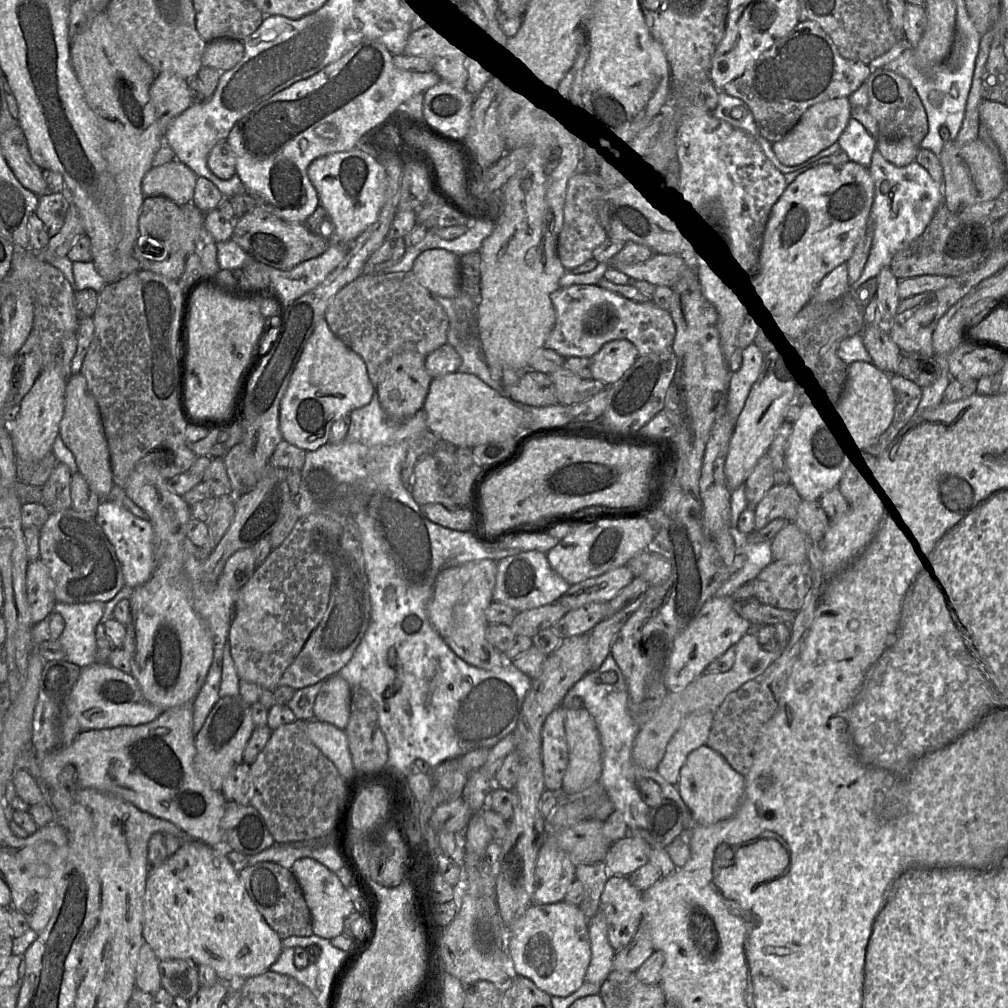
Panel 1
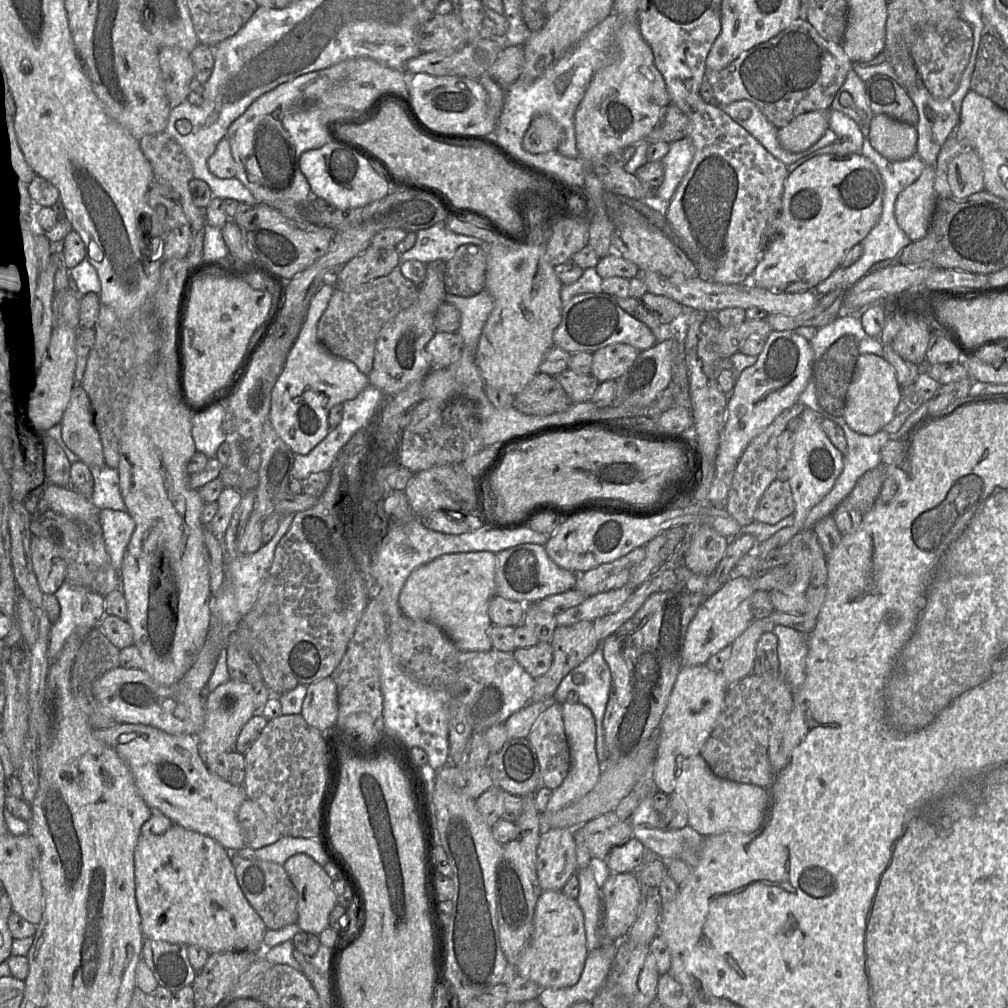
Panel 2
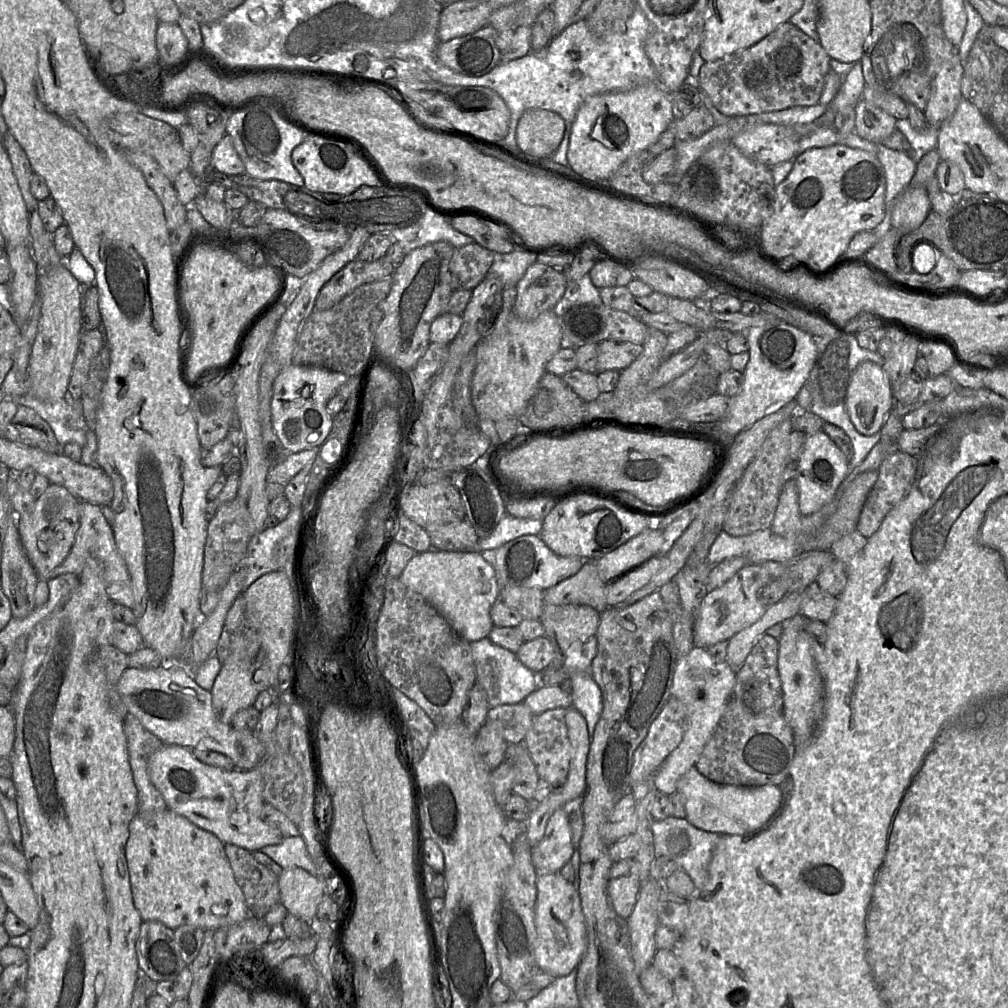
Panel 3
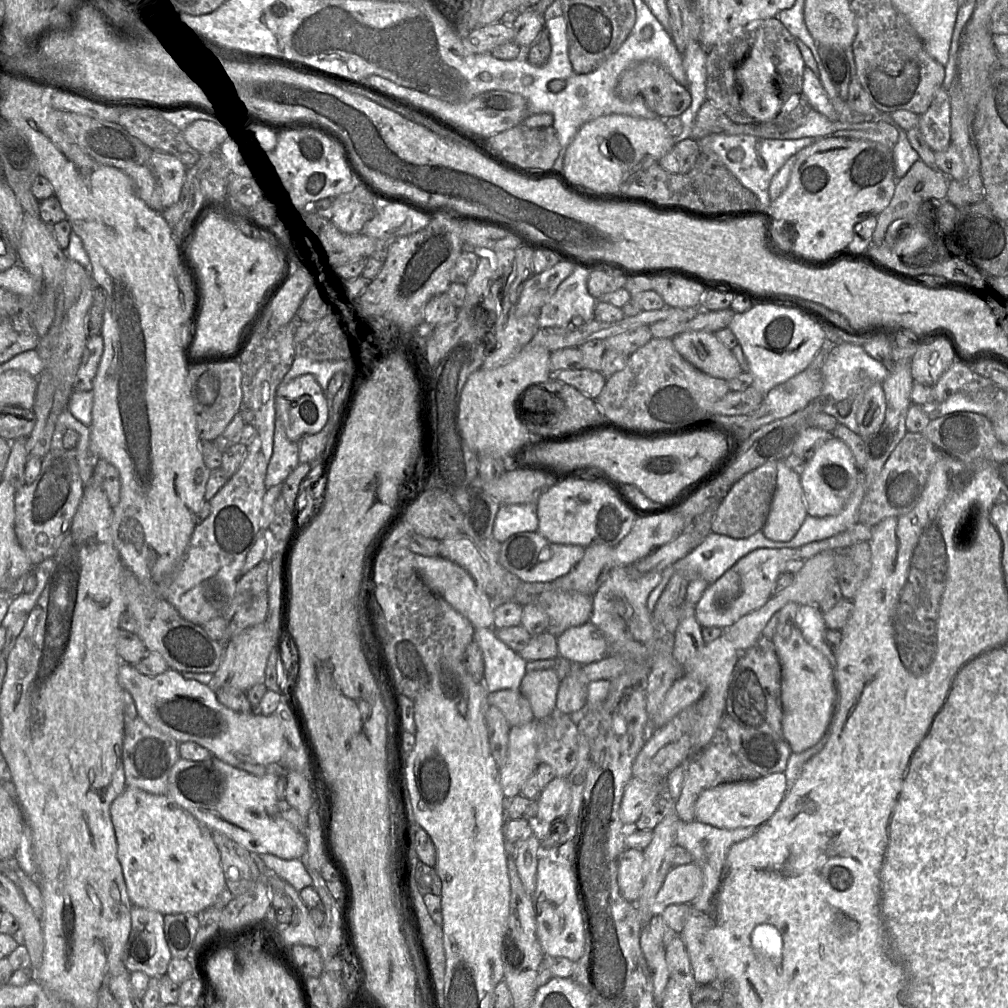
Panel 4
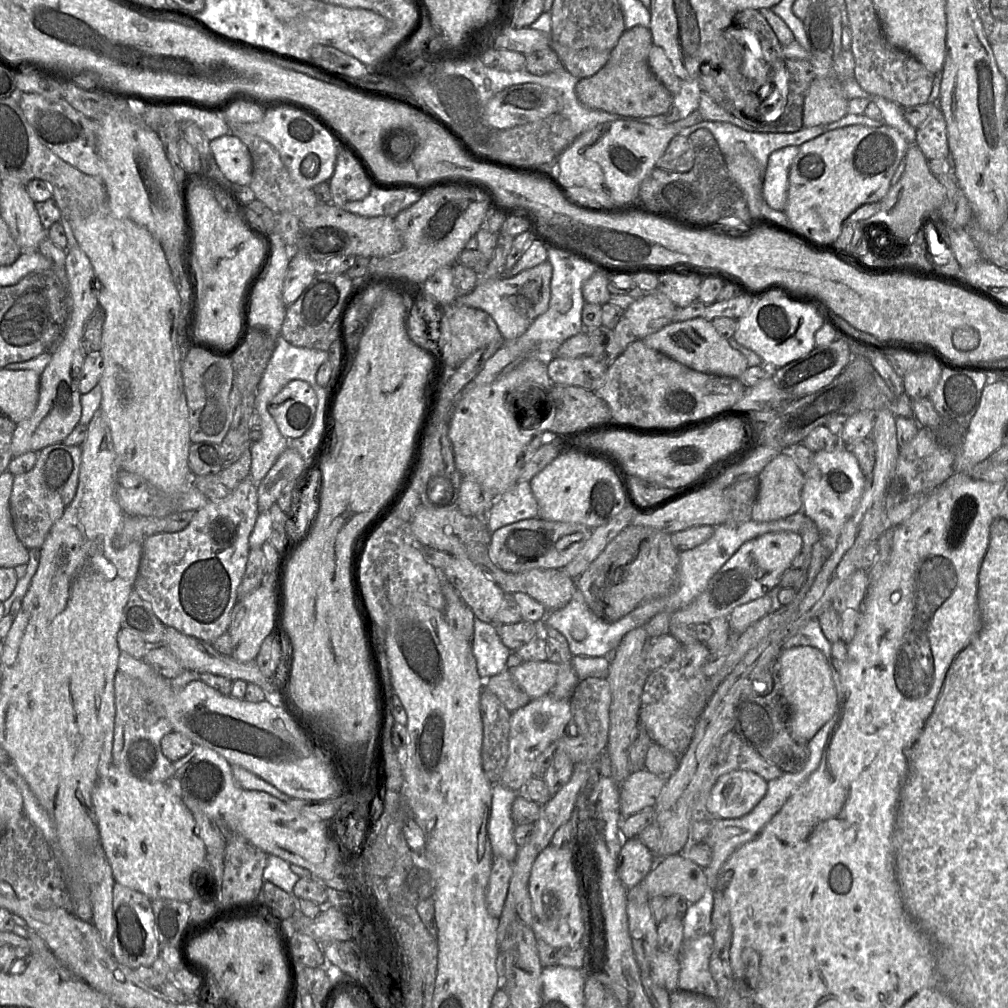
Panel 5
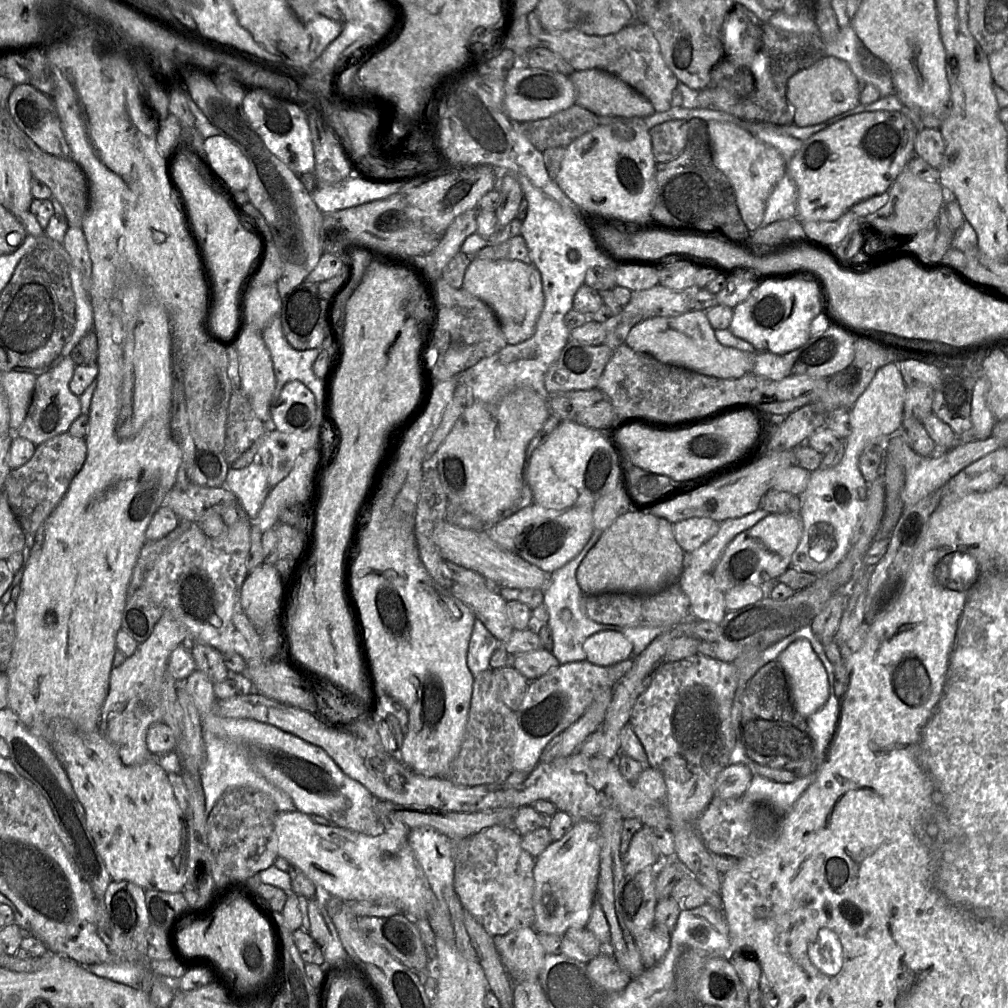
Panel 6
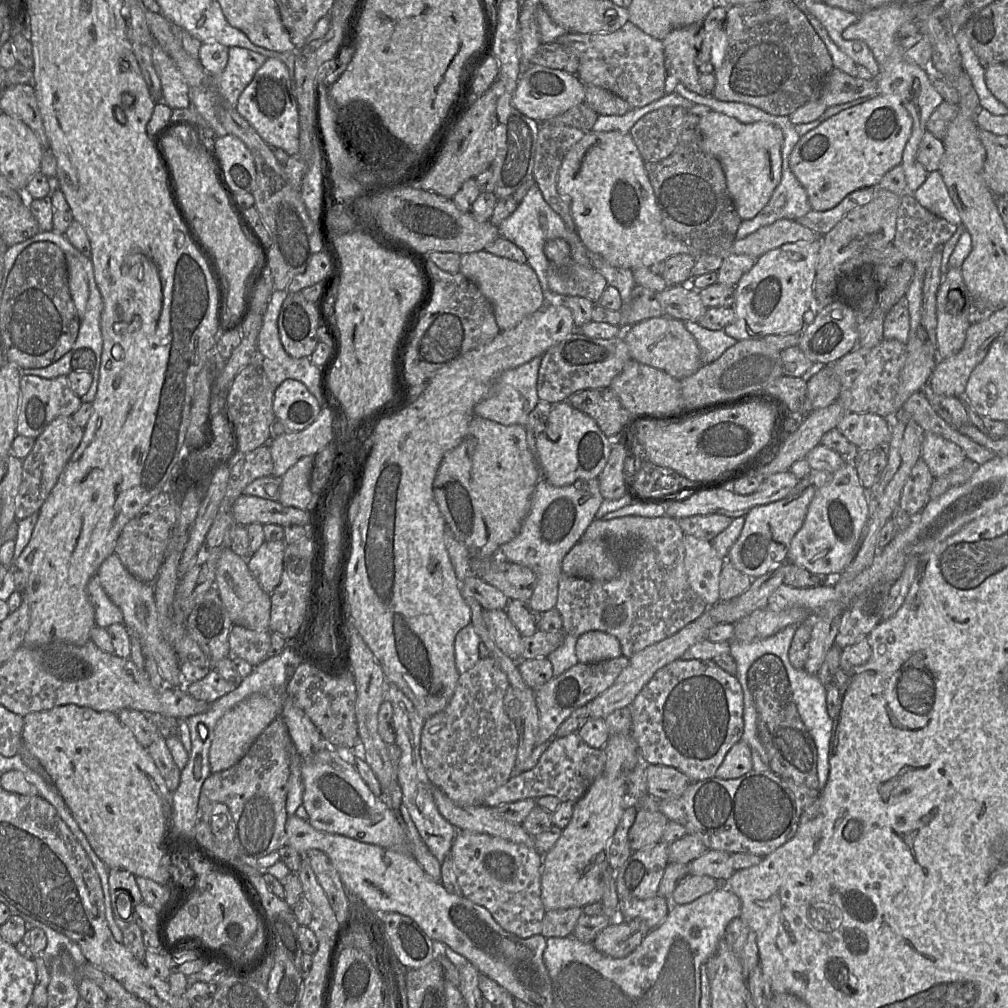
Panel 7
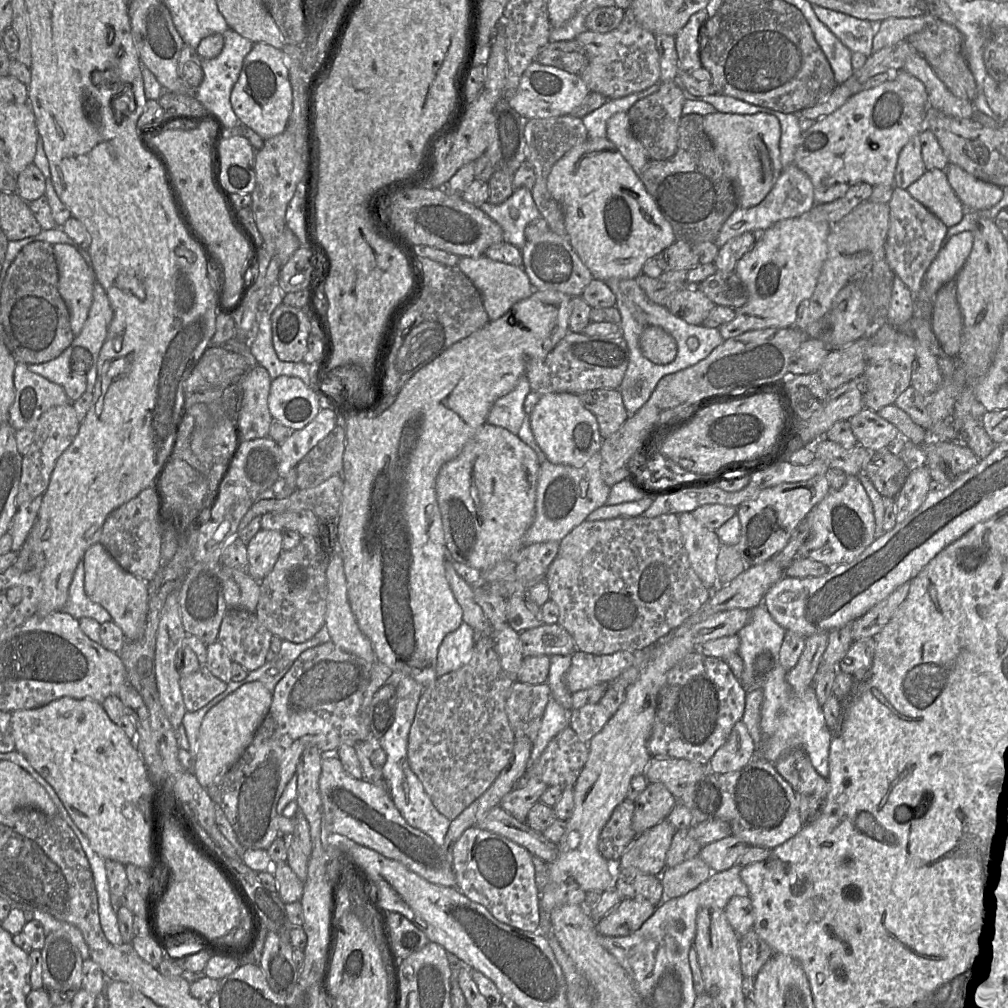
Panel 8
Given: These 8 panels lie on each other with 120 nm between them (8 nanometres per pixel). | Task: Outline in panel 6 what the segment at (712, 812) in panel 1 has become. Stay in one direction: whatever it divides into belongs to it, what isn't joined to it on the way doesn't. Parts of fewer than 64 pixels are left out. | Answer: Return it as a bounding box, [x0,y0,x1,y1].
[714,763,754,799]

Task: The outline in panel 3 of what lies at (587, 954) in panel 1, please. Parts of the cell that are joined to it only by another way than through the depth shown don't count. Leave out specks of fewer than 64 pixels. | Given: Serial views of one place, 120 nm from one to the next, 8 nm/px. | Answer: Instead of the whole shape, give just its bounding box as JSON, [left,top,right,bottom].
[534,872,586,977]

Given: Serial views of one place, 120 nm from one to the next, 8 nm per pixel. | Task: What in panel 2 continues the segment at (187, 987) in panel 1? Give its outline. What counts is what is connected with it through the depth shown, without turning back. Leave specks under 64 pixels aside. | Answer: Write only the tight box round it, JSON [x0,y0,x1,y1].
[141,938,197,994]

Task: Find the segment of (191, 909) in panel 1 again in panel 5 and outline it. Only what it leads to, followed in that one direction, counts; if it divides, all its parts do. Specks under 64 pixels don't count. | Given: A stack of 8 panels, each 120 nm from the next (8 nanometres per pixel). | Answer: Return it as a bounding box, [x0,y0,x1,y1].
[92,764,206,903]

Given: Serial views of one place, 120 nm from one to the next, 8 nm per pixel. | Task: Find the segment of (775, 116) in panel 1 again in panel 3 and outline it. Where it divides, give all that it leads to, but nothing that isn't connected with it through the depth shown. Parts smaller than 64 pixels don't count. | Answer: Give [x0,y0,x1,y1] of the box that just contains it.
[699,22,831,117]

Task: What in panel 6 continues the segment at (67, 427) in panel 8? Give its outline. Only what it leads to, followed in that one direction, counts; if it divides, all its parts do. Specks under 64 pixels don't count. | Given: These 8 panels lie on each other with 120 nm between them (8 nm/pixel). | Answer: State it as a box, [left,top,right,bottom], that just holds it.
[2,432,85,533]

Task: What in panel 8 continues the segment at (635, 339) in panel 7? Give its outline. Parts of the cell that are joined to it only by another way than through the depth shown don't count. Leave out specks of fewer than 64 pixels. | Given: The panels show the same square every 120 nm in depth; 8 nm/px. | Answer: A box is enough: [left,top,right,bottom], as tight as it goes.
[640,326,677,365]

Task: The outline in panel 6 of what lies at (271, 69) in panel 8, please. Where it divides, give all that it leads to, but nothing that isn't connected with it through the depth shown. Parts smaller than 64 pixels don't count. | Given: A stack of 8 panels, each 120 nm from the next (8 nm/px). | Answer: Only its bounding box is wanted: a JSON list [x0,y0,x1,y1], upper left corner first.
[241,88,315,175]

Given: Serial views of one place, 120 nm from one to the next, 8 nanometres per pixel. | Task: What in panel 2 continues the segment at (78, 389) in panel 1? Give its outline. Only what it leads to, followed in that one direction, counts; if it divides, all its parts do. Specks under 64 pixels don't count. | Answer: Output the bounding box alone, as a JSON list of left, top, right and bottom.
[60,384,105,467]

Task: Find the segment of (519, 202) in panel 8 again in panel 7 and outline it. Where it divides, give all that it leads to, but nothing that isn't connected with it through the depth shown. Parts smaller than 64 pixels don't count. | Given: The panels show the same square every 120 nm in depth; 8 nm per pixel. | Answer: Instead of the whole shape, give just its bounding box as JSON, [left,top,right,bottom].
[498,184,566,290]

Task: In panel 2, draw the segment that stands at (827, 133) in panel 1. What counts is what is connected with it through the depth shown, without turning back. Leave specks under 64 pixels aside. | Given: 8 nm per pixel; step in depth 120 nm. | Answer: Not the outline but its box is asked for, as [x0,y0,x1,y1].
[778,109,830,153]

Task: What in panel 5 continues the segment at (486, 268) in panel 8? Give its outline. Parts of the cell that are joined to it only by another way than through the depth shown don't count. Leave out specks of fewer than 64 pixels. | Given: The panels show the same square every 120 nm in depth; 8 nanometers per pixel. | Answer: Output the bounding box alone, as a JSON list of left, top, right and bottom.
[455,261,552,341]

